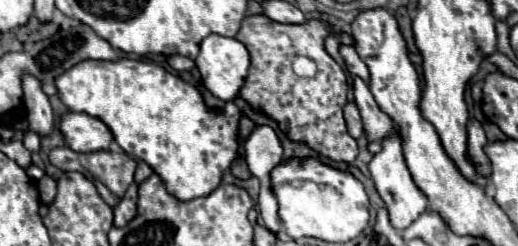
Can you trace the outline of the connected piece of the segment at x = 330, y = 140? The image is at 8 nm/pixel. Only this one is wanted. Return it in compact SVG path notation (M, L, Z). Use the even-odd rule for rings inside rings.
M247 16L241 24L241 30L237 32L237 40L243 42L251 56L249 74L245 78L245 84L241 86L241 96L257 110L263 110L267 116L279 122L281 130L289 134L291 140L307 142L311 148L315 148L319 154L335 160L335 162L353 162L357 156L357 142L349 136L343 120L343 106L347 104L347 76L341 70L341 66L327 54L325 50L325 38L331 34L331 24L323 20L307 20L303 24L279 24L269 20L267 16ZM295 56L307 56L313 62L317 62L317 76L315 78L301 78L291 70Z

